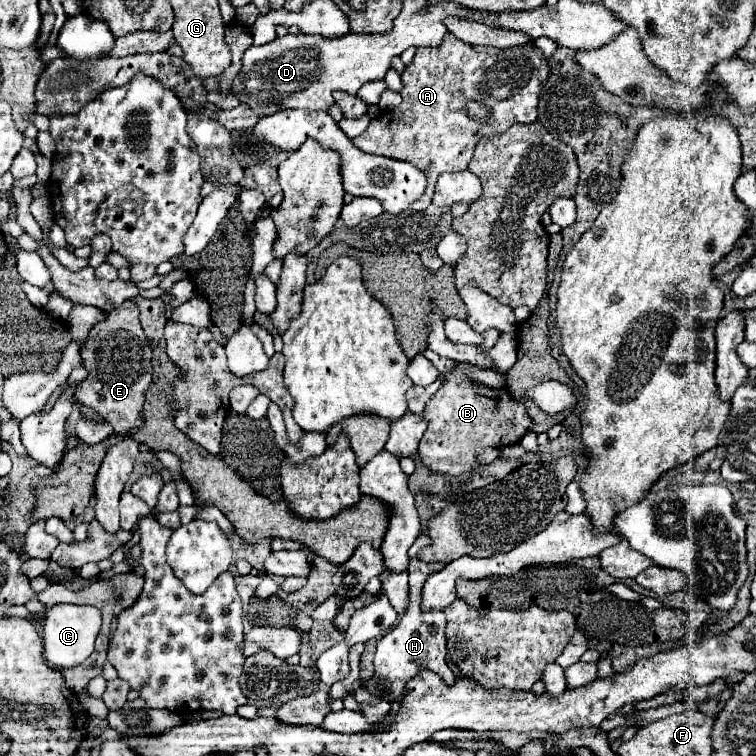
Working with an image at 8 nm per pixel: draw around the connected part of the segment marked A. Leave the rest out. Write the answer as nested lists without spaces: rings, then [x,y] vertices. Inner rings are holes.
[[[447,33],[439,47],[417,49],[411,65],[401,75],[401,105],[373,119],[365,133],[353,139],[353,145],[371,155],[379,155],[381,151],[381,155],[389,159],[409,159],[417,169],[427,171],[429,187],[423,197],[413,203],[413,211],[423,211],[431,205],[437,177],[445,171],[465,171],[483,135],[493,137],[505,133],[515,123],[537,121],[537,103],[547,77],[547,59],[533,43],[509,49],[475,47]],[[467,99],[487,103],[493,111],[491,121],[475,123],[475,119],[467,119]]]

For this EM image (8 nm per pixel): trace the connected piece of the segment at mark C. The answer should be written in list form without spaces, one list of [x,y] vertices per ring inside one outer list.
[[[55,605],[51,609],[45,607],[45,625],[43,625],[45,659],[53,667],[73,667],[83,663],[93,653],[93,643],[99,629],[101,629],[101,613],[97,607],[81,607],[81,605]]]

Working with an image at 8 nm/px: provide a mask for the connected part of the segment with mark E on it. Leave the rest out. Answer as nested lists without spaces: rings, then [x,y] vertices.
[[[125,301],[119,309],[107,315],[107,321],[97,323],[91,329],[89,339],[81,347],[81,357],[89,369],[89,377],[81,383],[77,401],[93,407],[119,435],[141,427],[143,395],[151,385],[151,353],[151,345],[139,327],[139,309],[131,301]]]

